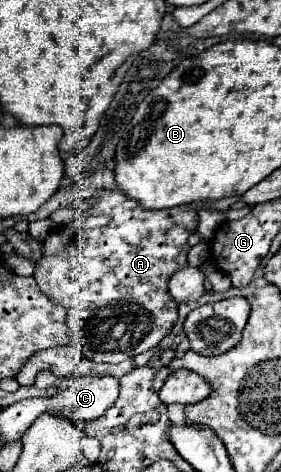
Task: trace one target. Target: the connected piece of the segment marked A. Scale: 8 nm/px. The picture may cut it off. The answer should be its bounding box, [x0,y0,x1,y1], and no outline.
[34,189,198,363]

